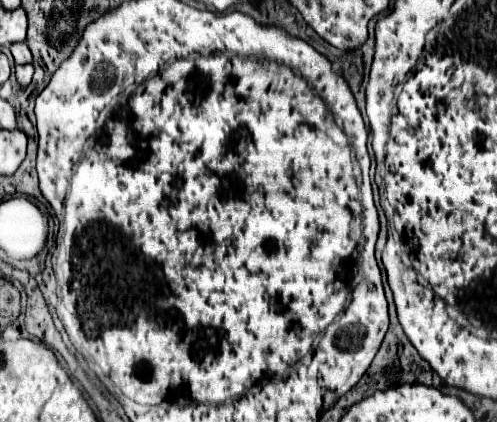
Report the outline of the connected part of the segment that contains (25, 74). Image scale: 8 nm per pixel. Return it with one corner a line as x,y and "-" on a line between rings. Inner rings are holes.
16,65
16,79
18,79
18,83
22,87
30,85
32,75
34,75
34,67
32,65

